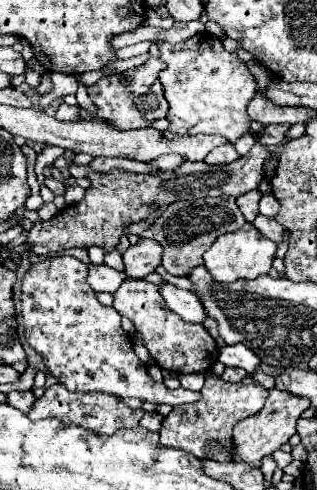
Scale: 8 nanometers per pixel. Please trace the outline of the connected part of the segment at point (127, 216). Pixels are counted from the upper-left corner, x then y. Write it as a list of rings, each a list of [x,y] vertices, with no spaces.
[[[257,141],[253,145],[253,149],[245,157],[239,157],[237,161],[233,161],[229,165],[217,165],[217,167],[207,165],[203,161],[201,163],[185,161],[179,167],[175,167],[173,171],[157,171],[157,173],[143,175],[143,173],[129,173],[129,171],[123,171],[123,169],[113,169],[113,171],[107,171],[107,173],[99,173],[99,171],[93,171],[89,165],[71,165],[69,173],[71,175],[85,175],[91,181],[91,187],[85,191],[85,197],[79,203],[67,205],[51,221],[37,221],[33,225],[33,229],[29,231],[29,237],[27,237],[27,241],[33,243],[31,253],[49,255],[49,253],[59,253],[59,251],[65,251],[65,249],[71,249],[71,247],[91,247],[91,245],[103,247],[105,251],[113,251],[115,245],[120,242],[123,227],[129,225],[129,223],[145,221],[149,217],[149,207],[159,207],[159,211],[157,211],[157,217],[159,217],[173,201],[191,201],[191,199],[221,197],[221,195],[239,197],[239,195],[243,195],[247,191],[257,189],[259,181],[263,179],[263,163],[269,159],[269,155],[271,153],[267,151],[267,147]]]

